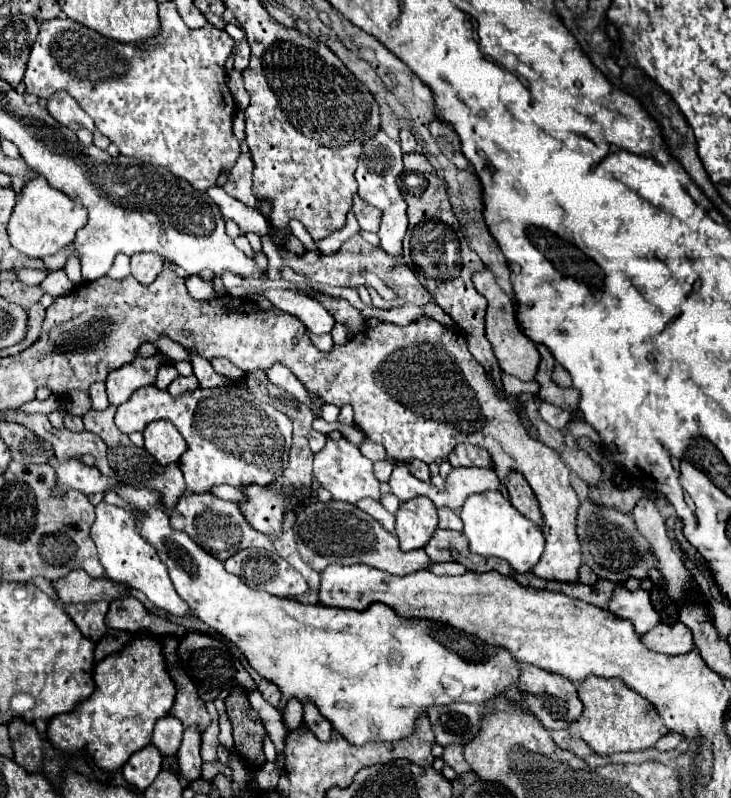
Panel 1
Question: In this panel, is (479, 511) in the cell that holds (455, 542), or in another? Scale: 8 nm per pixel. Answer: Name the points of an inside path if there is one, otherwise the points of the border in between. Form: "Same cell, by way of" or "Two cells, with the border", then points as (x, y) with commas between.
Two cells, with the border (463, 533), (469, 540), (470, 550), (474, 554), (487, 559), (494, 557), (505, 560), (511, 564), (516, 574)

